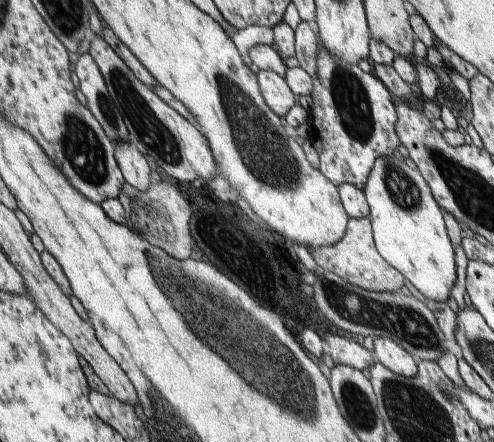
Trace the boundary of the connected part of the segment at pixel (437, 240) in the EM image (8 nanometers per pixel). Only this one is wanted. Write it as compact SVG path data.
M382 155L374 163L363 188L369 204L369 219L373 228L376 248L386 262L401 272L407 283L412 283L426 298L444 302L456 282L456 262L454 248L446 233L446 225L440 205L431 193L424 177L416 166L395 155Z

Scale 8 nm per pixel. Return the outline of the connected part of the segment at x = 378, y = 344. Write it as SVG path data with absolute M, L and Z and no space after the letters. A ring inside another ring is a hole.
M378 337L373 339L374 356L386 368L400 376L413 377L418 372L417 360L392 339Z

